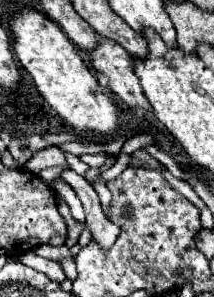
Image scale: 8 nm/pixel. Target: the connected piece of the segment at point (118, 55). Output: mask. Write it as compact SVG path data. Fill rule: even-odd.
M98 36L96 48L90 50L90 60L98 72L108 76L110 90L118 94L128 106L150 110L150 104L140 88L140 80L132 68L134 60L120 44L114 44L110 38Z

